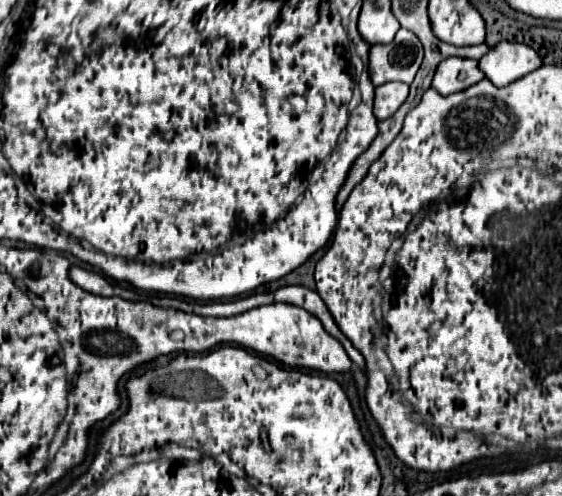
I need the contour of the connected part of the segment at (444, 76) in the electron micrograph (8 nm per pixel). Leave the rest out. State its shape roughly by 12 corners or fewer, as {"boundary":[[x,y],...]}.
{"boundary":[[475,59],[439,63],[433,89],[451,95],[469,89],[485,73]]}

